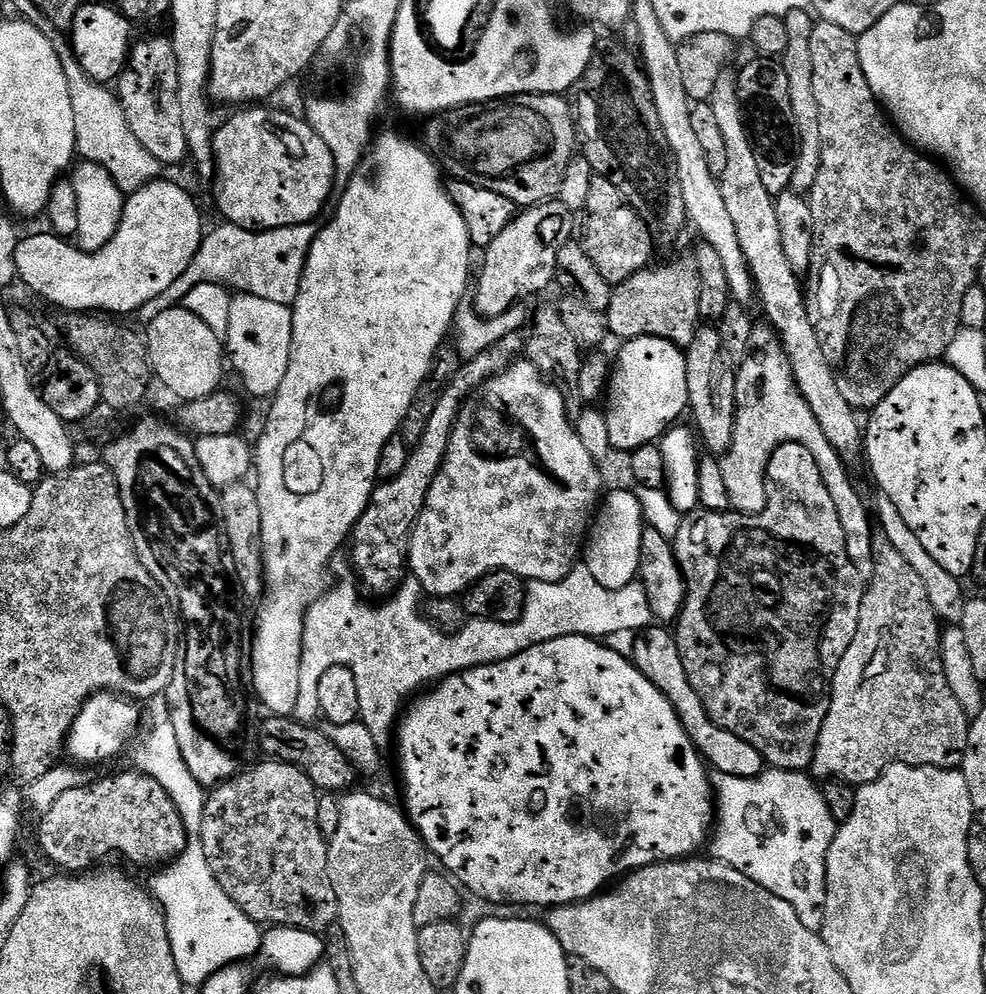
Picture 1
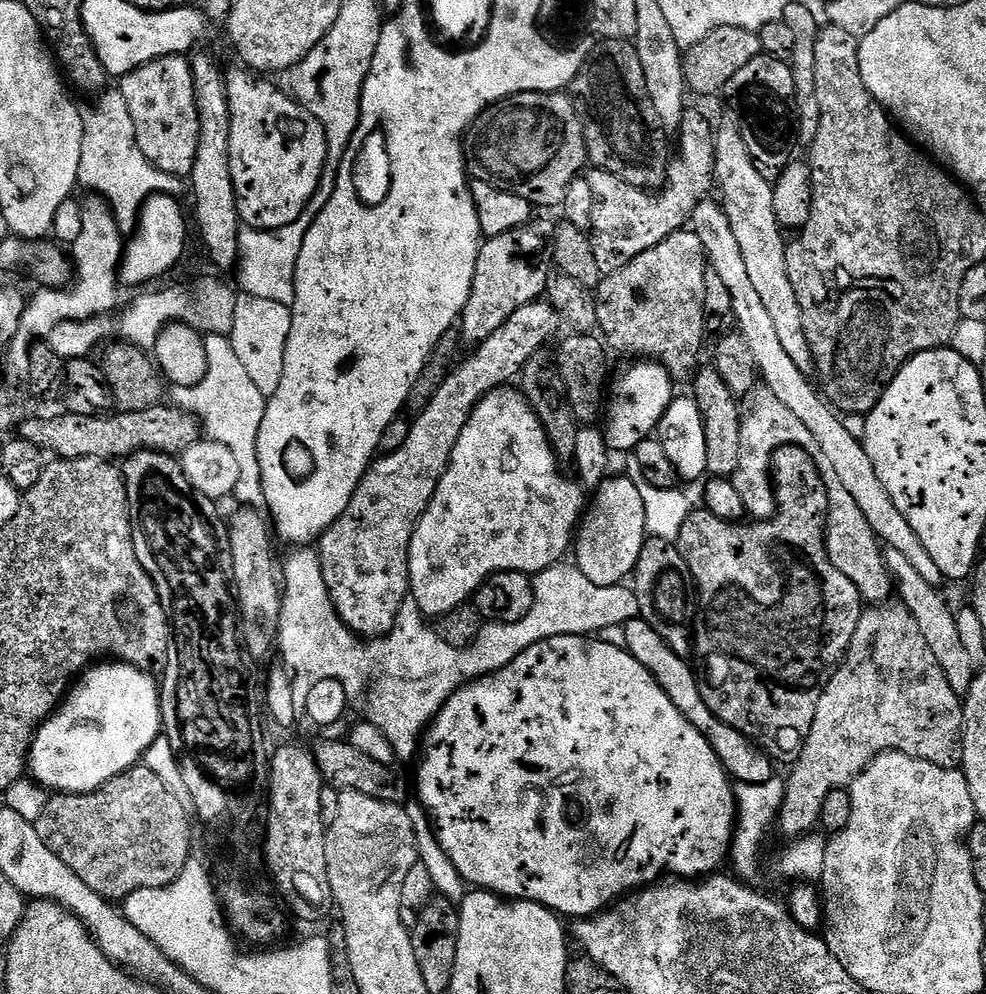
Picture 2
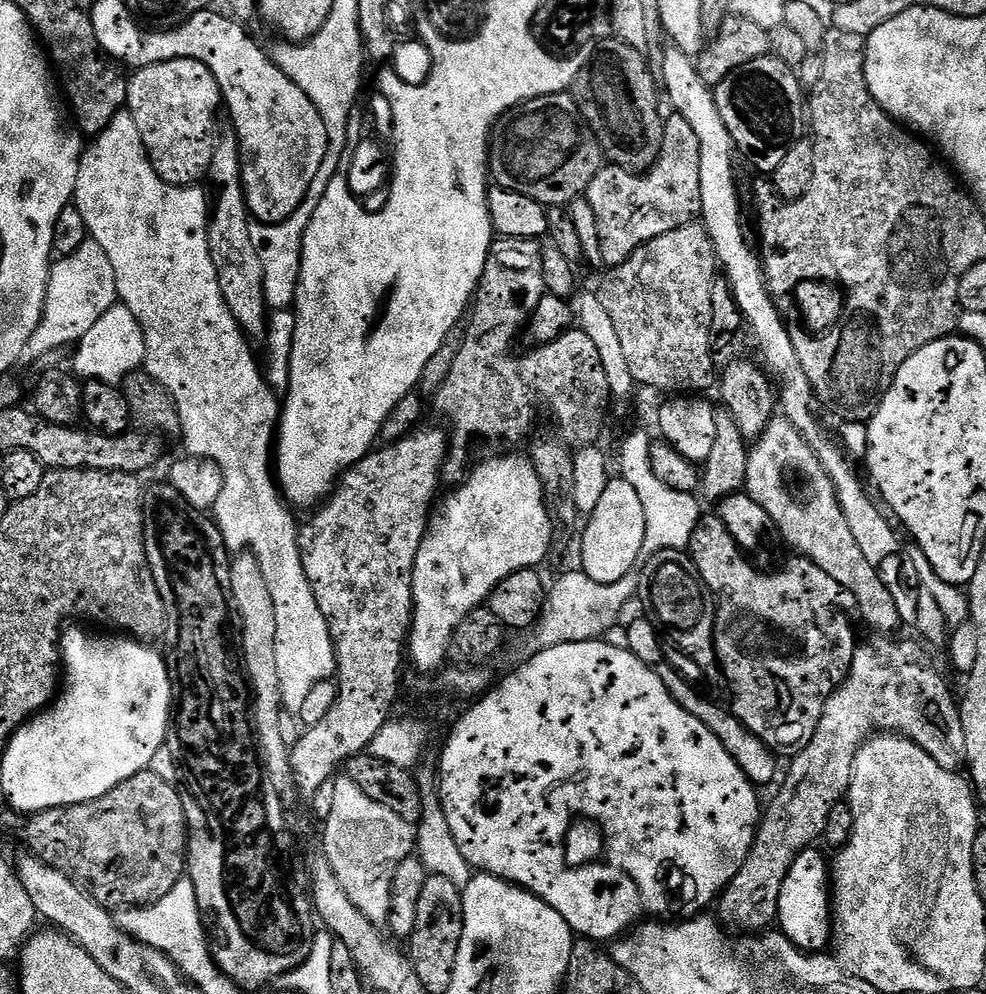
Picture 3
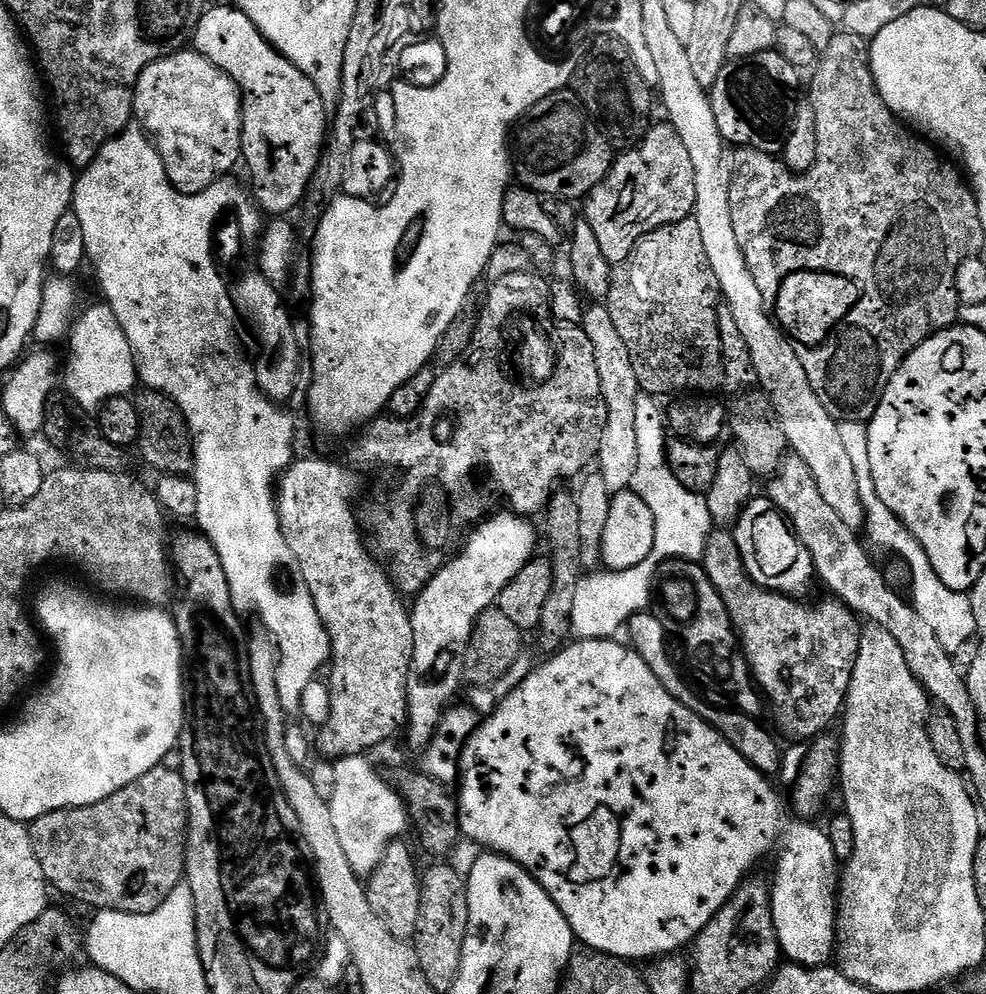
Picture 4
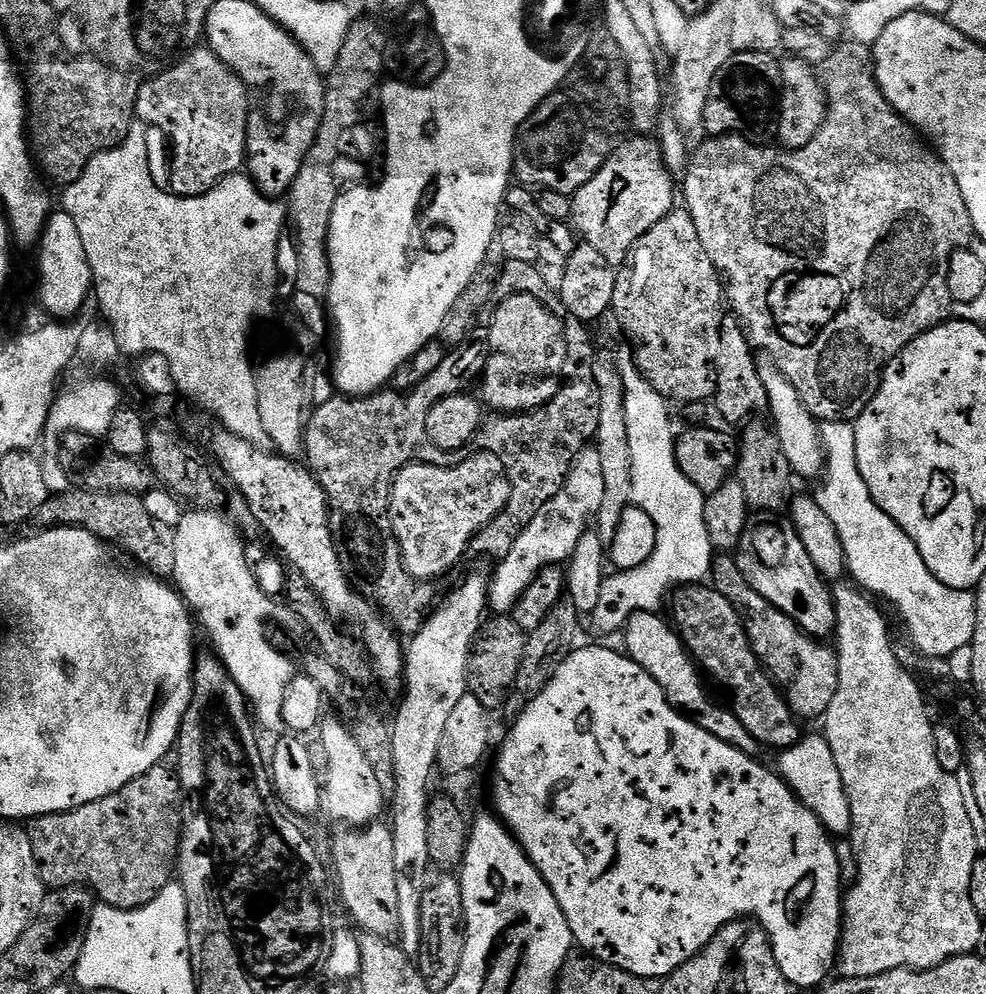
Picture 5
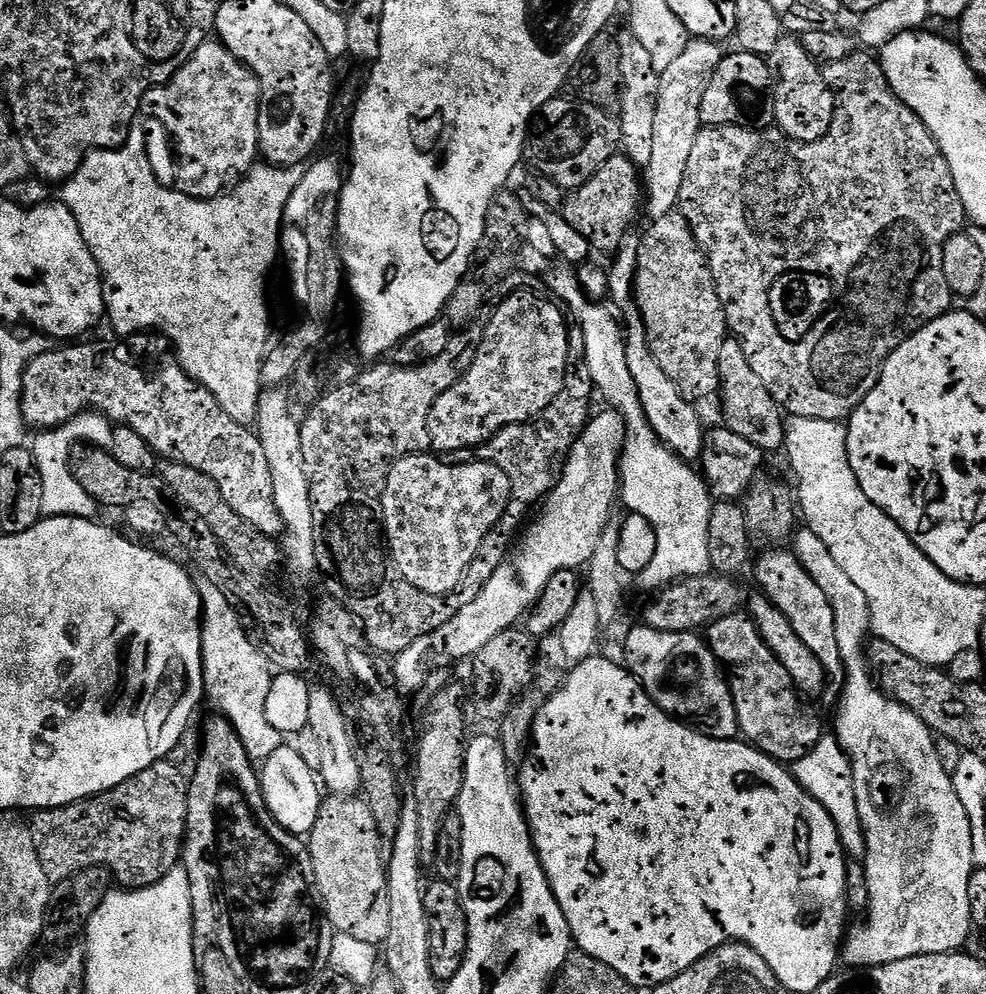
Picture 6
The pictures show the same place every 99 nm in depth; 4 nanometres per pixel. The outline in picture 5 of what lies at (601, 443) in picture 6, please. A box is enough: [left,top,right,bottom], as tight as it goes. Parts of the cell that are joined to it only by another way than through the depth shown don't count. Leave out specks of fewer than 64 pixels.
[488,448,605,613]

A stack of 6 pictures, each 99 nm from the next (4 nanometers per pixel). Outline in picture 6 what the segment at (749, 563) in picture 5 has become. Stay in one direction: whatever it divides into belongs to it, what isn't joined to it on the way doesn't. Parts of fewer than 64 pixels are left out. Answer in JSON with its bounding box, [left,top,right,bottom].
[754,546,844,681]

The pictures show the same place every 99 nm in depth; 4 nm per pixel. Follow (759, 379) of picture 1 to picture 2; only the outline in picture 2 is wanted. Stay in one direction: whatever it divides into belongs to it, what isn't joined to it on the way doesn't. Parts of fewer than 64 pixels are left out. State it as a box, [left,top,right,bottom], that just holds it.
[730,394,894,606]

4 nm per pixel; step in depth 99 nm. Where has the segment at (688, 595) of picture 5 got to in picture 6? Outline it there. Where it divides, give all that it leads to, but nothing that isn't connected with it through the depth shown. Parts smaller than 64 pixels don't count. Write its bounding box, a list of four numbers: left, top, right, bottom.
[706,613,822,766]

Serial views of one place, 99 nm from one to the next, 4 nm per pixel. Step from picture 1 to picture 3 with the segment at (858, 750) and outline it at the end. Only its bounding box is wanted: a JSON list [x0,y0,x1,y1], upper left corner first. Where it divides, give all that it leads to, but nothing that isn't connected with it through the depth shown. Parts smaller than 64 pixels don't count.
[718,634,966,934]

